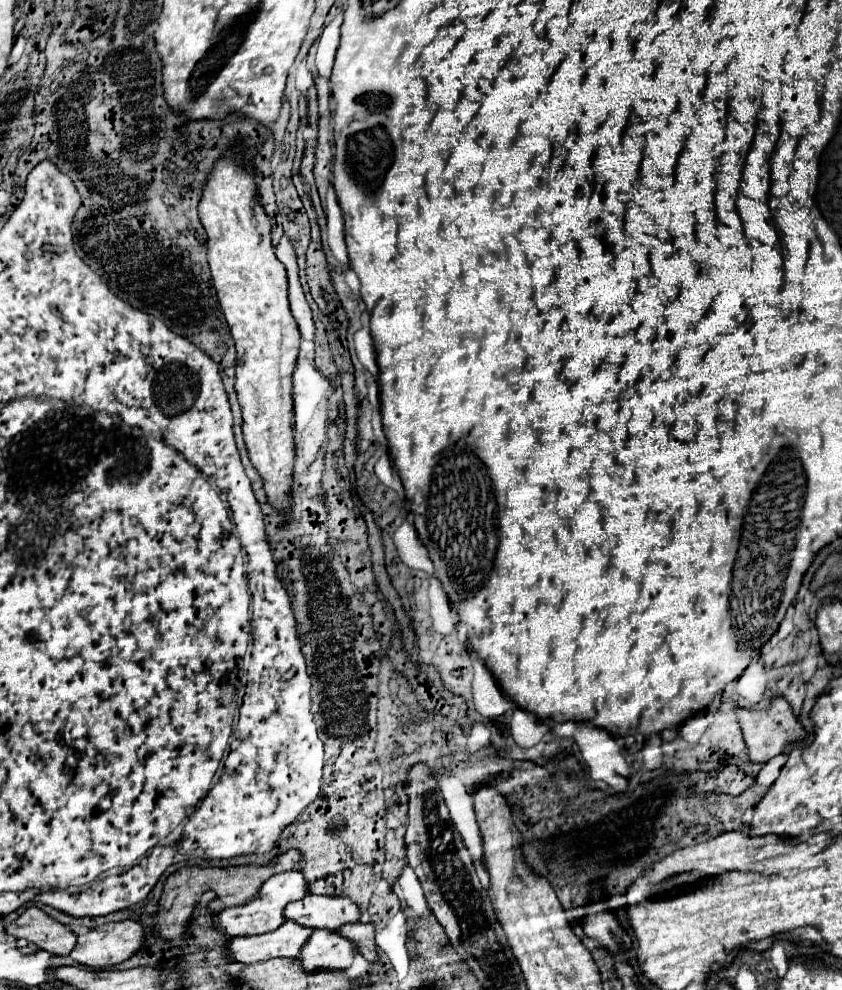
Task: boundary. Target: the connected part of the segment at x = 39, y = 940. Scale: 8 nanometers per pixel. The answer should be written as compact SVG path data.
M29 907L5 929L9 935L17 939L27 939L39 949L45 949L55 955L69 955L77 941L77 935L71 931L69 925L55 921L39 907Z

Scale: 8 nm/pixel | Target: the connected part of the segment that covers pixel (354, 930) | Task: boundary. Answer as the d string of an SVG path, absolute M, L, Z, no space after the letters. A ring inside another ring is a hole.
M357 921L351 925L343 925L343 929L339 929L339 933L343 933L345 937L351 937L357 943L359 953L367 959L367 961L377 961L377 953L375 953L375 923L367 921Z

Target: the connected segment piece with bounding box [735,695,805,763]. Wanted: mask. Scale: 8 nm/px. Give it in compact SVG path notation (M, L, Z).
M781 695L771 699L769 709L755 711L755 709L747 709L747 707L735 707L735 715L737 715L739 727L743 731L743 739L747 743L747 749L749 749L749 759L755 763L765 763L765 761L773 759L775 755L783 753L787 743L805 737L805 731L797 723L797 717L793 715L791 705Z

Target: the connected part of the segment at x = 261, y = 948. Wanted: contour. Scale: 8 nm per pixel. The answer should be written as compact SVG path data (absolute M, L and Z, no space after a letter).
M285 921L277 931L255 937L233 937L229 941L231 959L251 965L273 957L297 957L313 929L295 921Z

